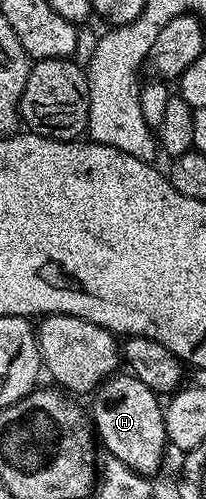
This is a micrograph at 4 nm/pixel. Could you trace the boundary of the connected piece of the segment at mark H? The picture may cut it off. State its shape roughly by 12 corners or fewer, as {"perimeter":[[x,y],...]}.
{"perimeter":[[131,373],[92,392],[100,446],[146,477],[165,455],[158,392]]}

